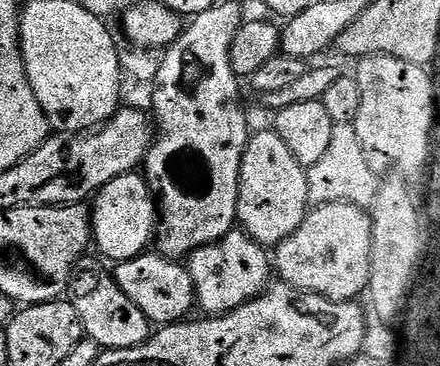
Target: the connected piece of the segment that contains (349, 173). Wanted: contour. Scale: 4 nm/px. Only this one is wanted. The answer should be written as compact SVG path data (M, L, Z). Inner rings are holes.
M334 125L331 131L331 144L319 159L319 163L308 166L307 195L310 206L343 203L368 210L377 198L379 176L373 170L370 154L365 152L363 143L359 143L359 135L351 125Z

